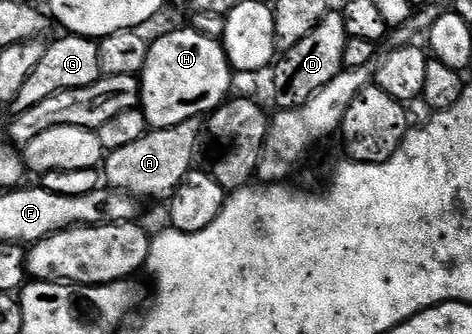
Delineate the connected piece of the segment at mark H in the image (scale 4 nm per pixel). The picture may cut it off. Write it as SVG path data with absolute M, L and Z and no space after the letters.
M174 29L150 41L148 59L140 74L140 107L151 129L176 127L176 123L213 113L231 96L233 76L226 49L217 36L209 37L198 29Z

